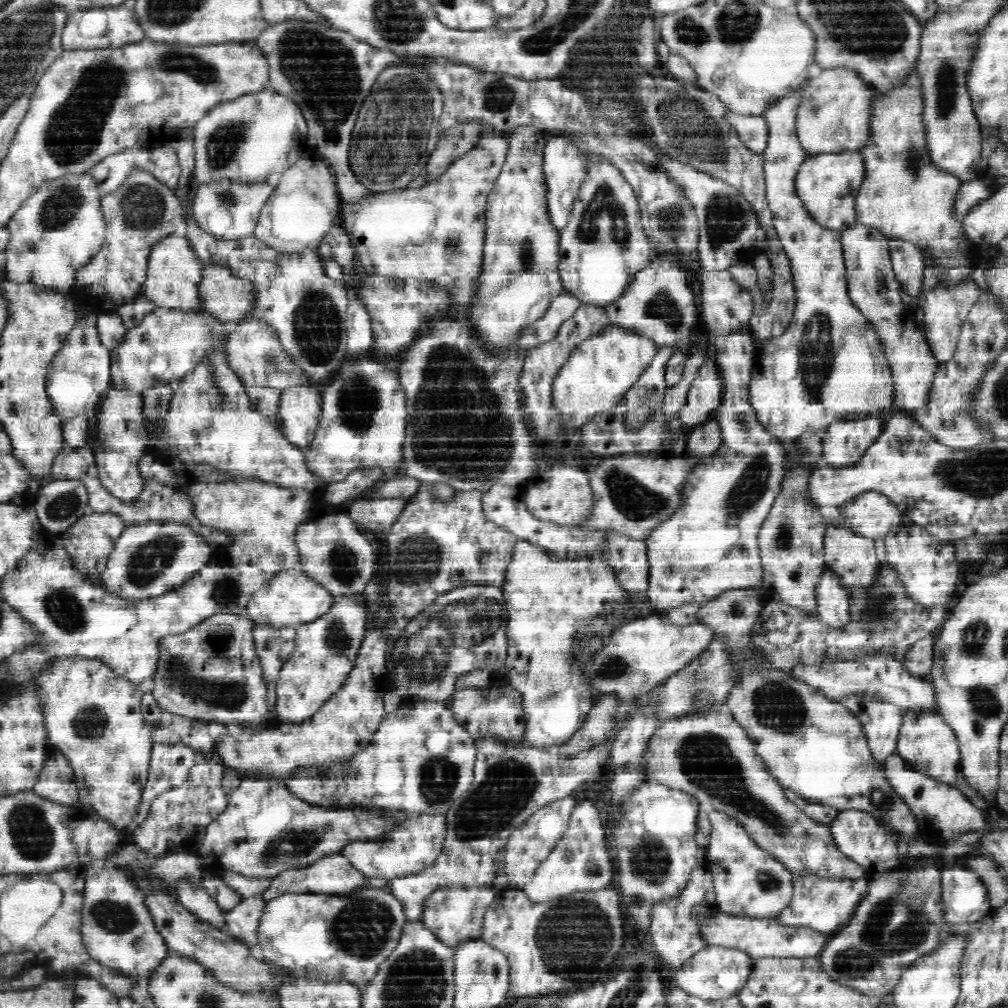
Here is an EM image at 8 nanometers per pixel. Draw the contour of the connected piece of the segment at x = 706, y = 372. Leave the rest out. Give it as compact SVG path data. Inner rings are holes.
M709 357L699 369L686 403L678 413L682 424L694 428L714 419L722 405L722 387L723 379L718 374L717 365L712 357Z

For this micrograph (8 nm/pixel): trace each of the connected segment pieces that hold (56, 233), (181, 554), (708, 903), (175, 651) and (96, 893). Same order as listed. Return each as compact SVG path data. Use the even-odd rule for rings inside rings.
M89 172L64 175L37 188L6 225L10 231L10 240L5 248L6 279L16 284L41 284L60 293L75 292L76 272L98 254L106 238L106 221L100 208L101 197L98 183L94 182L94 177Z
M148 521L134 526L127 526L124 532L113 543L113 550L110 558L99 575L99 584L114 595L122 596L124 600L148 600L157 598L169 592L177 591L182 588L185 582L196 575L196 572L208 564L212 557L213 548L190 528L188 525L174 522L154 522Z
M698 865L690 876L686 890L673 899L654 903L653 919L650 920L649 931L655 951L662 955L665 964L674 972L679 971L685 962L696 952L708 947L699 935L700 927L709 917L720 913L716 904L713 877L705 866Z
M218 613L203 620L194 628L162 640L162 658L158 658L157 670L152 675L152 696L164 712L222 724L262 726L270 716L267 699L267 684L263 677L260 659L255 653L252 630L255 622L247 616Z
M98 860L86 868L83 892L82 940L92 959L124 975L135 984L148 982L167 958L168 947L154 924L133 876L110 860Z

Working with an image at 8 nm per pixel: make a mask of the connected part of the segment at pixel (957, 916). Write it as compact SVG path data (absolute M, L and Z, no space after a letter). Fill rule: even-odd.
M963 860L942 870L941 901L947 927L970 925L988 916L992 908L986 886L974 870L966 868Z

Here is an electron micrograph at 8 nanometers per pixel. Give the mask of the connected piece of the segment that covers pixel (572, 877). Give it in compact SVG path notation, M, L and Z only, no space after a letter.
M582 798L569 823L566 825L564 836L558 840L552 853L544 860L536 870L534 877L531 878L522 890L530 900L536 903L548 902L558 897L569 895L576 890L598 890L598 888L608 888L612 882L612 860L606 848L606 838L604 831L606 820L600 817L598 808Z

